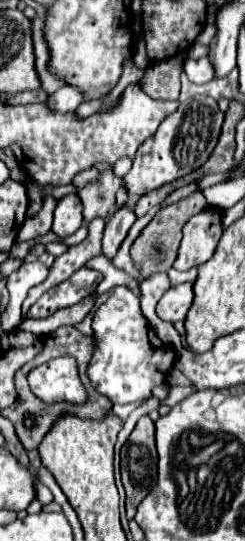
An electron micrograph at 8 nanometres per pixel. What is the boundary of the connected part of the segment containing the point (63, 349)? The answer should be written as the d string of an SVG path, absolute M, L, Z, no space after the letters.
M61 326L57 332L47 336L47 344L45 344L43 352L37 354L31 362L27 362L25 370L29 372L31 368L39 366L41 362L47 362L47 360L53 360L59 356L71 356L77 360L79 376L81 376L85 390L91 392L89 378L85 378L85 370L87 370L87 364L91 360L91 354L93 354L93 338L91 336L83 336L73 326Z

